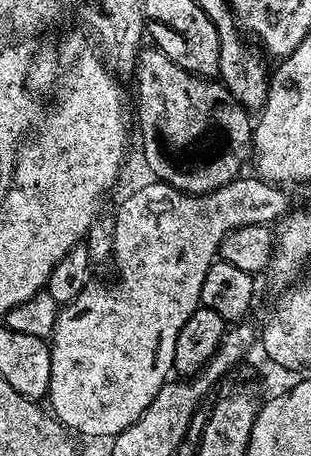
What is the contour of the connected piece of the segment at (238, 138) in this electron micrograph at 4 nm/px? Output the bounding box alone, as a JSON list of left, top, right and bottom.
[133,48,253,194]

